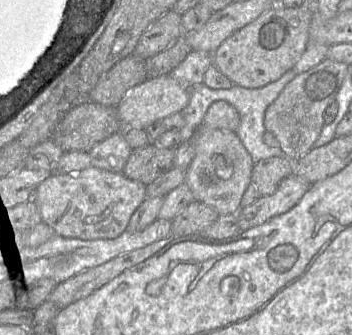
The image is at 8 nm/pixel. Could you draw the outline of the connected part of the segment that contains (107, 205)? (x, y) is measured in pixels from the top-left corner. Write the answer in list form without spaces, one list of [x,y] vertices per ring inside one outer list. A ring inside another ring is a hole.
[[[89,167],[73,174],[52,174],[41,182],[34,194],[42,222],[49,225],[55,234],[81,240],[114,239],[127,230],[133,213],[147,198],[147,186],[133,181],[123,173],[114,173],[96,167]]]

